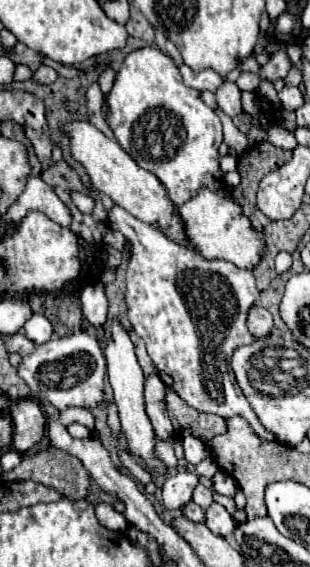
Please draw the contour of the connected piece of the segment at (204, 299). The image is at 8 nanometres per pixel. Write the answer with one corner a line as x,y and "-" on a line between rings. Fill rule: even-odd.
113,207
109,213
109,221
113,229
119,229
125,239
131,243
131,259
127,267
127,309
129,309
129,321
133,331
143,337
147,345
147,353
153,359
159,377
165,375
171,379
171,389
193,409
201,413
215,413
223,419
231,419
235,415
245,417
253,431
263,441
275,441
273,433
269,433
259,419
255,417
249,401
241,393
233,369
229,365
229,359
233,355
233,349
239,345
249,345
253,341
251,333
247,331
247,311
259,297
259,289
255,287
255,277
247,269
239,269
237,265
221,259
205,259
197,251
177,245
169,241
159,229
135,219
131,213
127,213
121,207

